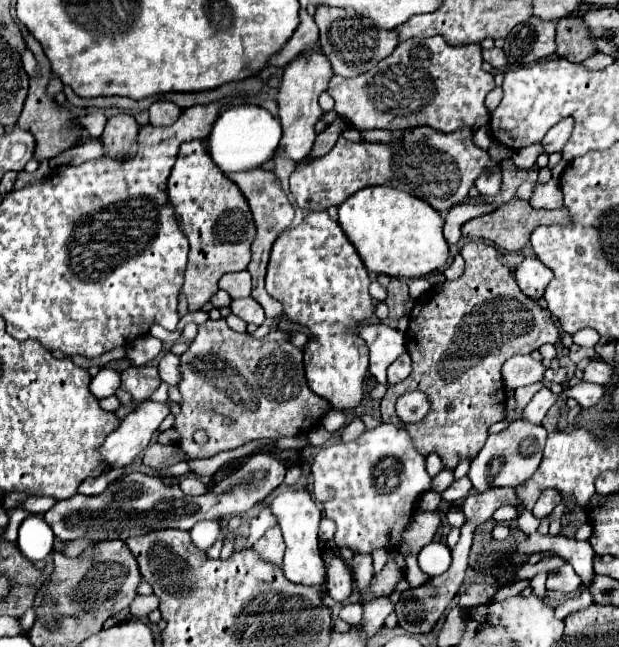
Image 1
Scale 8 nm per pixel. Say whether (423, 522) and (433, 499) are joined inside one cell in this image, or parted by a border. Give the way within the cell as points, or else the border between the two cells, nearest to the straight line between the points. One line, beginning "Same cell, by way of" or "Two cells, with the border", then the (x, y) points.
Two cells, with the border (416, 511), (426, 512), (437, 510)

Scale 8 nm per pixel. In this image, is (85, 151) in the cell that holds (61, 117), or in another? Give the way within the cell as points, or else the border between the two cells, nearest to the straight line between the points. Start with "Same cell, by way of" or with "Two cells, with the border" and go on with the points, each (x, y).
Two cells, with the border (49, 160), (79, 145), (79, 142), (82, 141)

